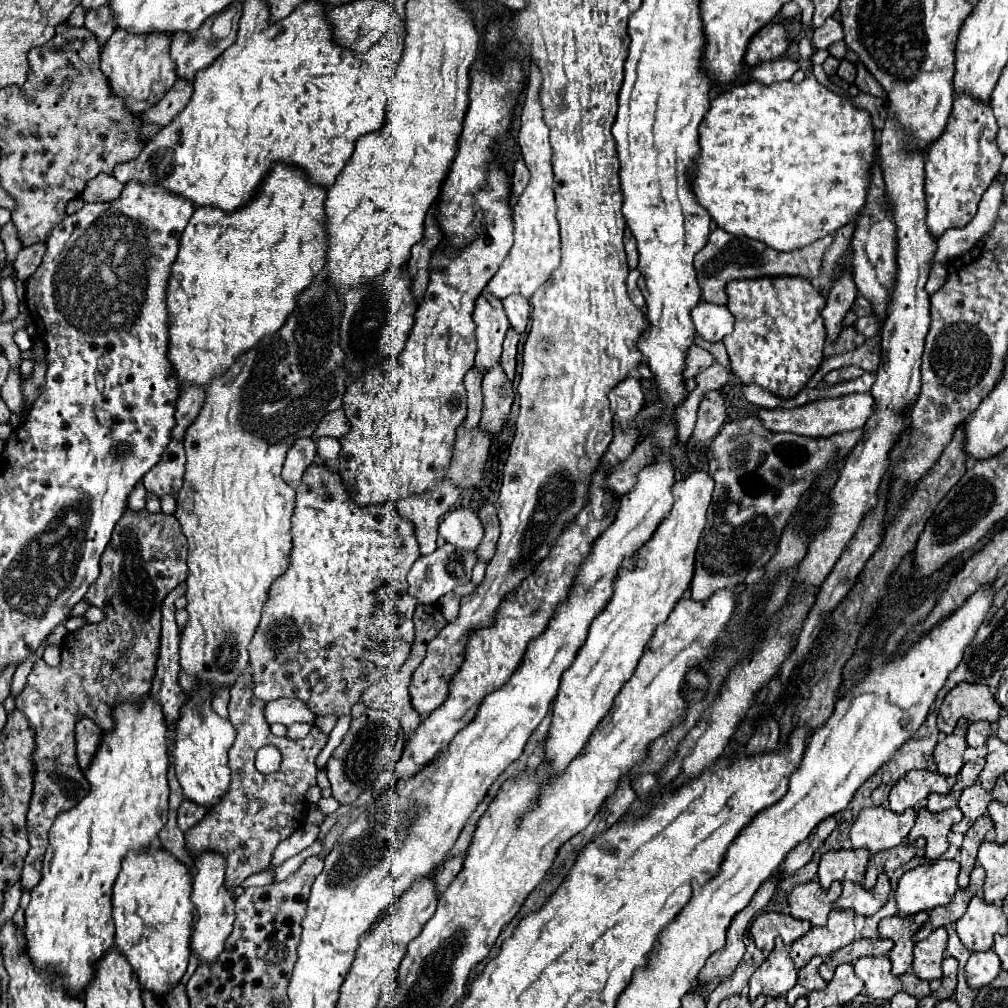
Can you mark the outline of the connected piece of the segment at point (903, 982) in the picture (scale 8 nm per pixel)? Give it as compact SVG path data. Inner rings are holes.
M863 956L853 964L853 968L855 974L865 982L865 992L869 998L889 1000L897 992L907 992L919 1000L931 994L929 982L917 978L913 972L893 976L887 956Z

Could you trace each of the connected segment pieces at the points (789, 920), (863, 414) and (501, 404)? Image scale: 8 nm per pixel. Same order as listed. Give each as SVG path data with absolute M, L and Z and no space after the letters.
M767 912L767 914L761 914L755 918L755 922L751 924L751 936L763 952L771 952L777 936L781 936L783 942L789 946L797 938L807 934L809 928L811 928L811 924L807 920L797 920L787 914Z
M847 394L839 398L819 398L815 402L809 402L799 408L775 408L775 410L759 410L759 418L763 426L771 432L793 432L809 438L821 438L821 436L833 436L847 430L863 428L873 416L875 398L871 394Z
M495 364L489 368L489 372L483 378L483 416L481 416L481 428L487 432L499 432L503 422L509 416L511 404L513 404L513 384L503 372L501 364Z

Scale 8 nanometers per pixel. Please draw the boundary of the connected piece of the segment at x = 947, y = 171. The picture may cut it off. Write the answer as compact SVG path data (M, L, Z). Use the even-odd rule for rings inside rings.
M967 92L955 96L953 112L939 140L931 142L925 162L925 196L927 224L933 236L941 236L947 228L961 228L971 222L977 204L993 178L999 174L1003 154L997 148L997 120L989 102Z

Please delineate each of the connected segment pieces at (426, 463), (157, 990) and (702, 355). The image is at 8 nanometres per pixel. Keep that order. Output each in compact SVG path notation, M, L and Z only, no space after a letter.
M491 164L489 184L483 192L475 194L475 204L483 208L487 230L479 236L479 240L463 248L455 258L445 256L441 246L431 254L429 286L425 298L421 300L415 312L415 326L409 334L403 352L397 358L367 370L359 378L359 382L353 382L345 392L345 416L351 424L351 432L343 436L341 442L339 476L351 500L357 506L383 506L389 500L417 496L439 486L439 482L447 478L447 468L453 460L453 448L457 438L455 430L467 414L467 394L463 388L463 376L473 366L477 352L477 326L473 322L475 300L487 286L487 282L495 276L499 264L505 260L513 244L509 182L505 170Z
M149 848L145 854L129 852L123 860L123 868L113 886L113 922L115 922L115 944L117 950L127 958L133 972L137 974L143 990L165 998L183 978L189 964L189 938L193 932L193 910L191 902L191 874L173 856L167 856L163 848Z
M689 346L687 356L685 356L683 378L695 378L701 370L705 370L711 364L713 364L713 356L707 350L703 350L699 346Z

